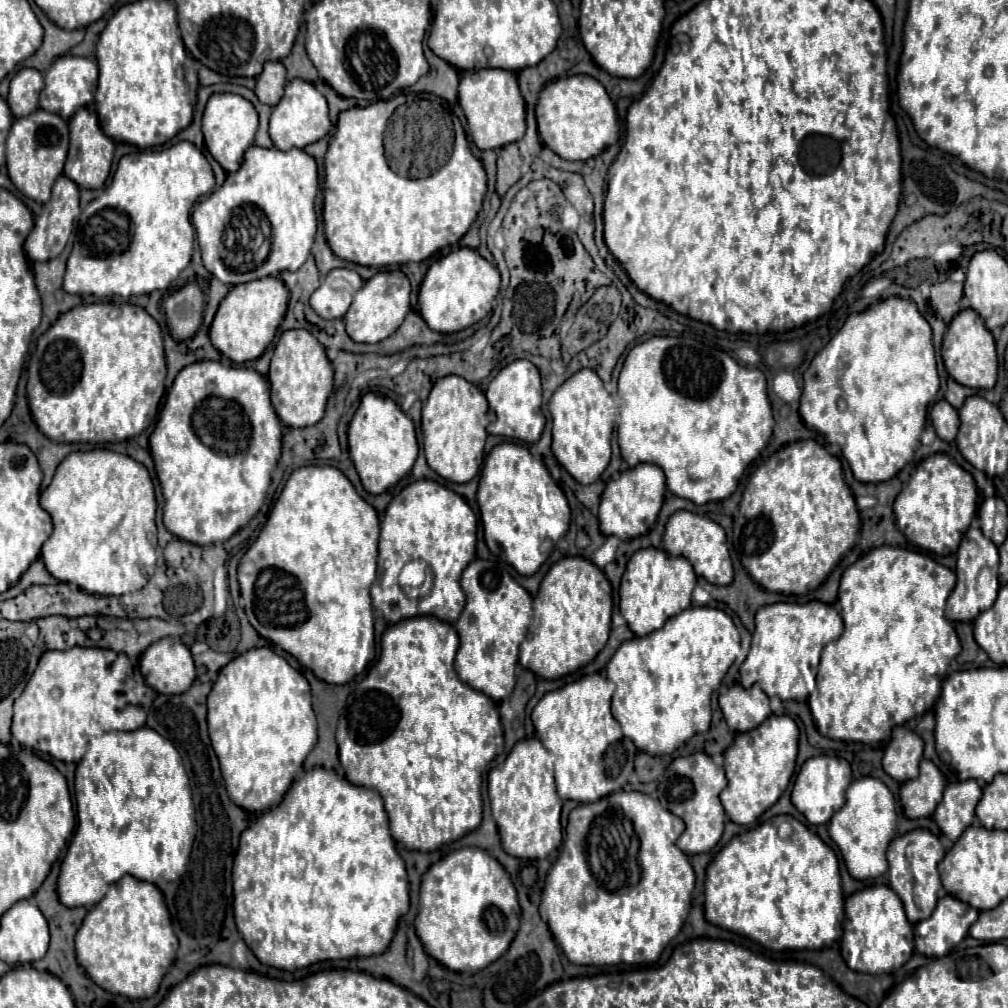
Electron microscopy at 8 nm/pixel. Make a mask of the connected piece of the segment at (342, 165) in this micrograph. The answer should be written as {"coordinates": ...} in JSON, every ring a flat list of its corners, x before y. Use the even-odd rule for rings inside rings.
{"coordinates":[[400,93,388,101,376,101,366,107,346,109,338,117,336,133,330,139,324,159,326,183,324,183,322,217,324,217,324,235,328,239,328,245,340,259,368,267,404,265,412,261,420,263,428,259,434,251,446,247,448,243,450,245,458,243,460,237,470,229,478,211,482,209,488,183,486,169,482,161,472,155,466,133,458,118,452,119,455,132,453,151,426,151,426,175,430,176,410,179,401,177,390,169,383,147,384,131,394,109,404,104,406,100,406,96]]}

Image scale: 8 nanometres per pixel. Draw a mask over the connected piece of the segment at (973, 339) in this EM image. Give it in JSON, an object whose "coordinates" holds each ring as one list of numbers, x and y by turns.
{"coordinates":[[964,309,950,321,942,343,942,359,950,377,960,385,974,389,992,389,996,385,998,357,994,337,974,309]]}

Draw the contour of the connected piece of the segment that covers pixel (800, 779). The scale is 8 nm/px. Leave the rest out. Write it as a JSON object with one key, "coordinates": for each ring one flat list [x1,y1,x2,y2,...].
{"coordinates":[[830,755,812,757,802,765,800,773,796,775,792,787,792,803,806,817,808,823,824,825,844,805,844,791,850,783,852,783,852,769,846,759,830,757]]}

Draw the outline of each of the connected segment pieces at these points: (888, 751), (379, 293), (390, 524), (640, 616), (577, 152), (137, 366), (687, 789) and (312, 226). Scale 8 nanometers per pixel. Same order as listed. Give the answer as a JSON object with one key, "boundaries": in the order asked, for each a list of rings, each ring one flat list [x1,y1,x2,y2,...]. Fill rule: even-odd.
{"boundaries":[[[894,727,890,741,884,749,882,767,898,783,914,779,918,775,918,763,922,759,924,743,908,727]],[[380,271,364,283,364,287,354,295,354,301,344,315,346,333,360,343,378,343,390,337,404,321,410,311,410,281,402,271]],[[418,479,394,495,382,517,378,575,370,589,374,609,378,609,390,623,408,617,402,609,454,623,466,603,464,591,460,587,460,575,474,559,476,525,476,515,468,503,438,481],[412,559,426,561,434,571,434,587,430,595,416,603,406,599,406,595,400,591,400,585,396,583,400,569]],[[648,547,636,551,622,577,620,585,620,613,624,615,630,631,638,637,648,635,650,631,660,629,666,619,678,615,692,603,692,591,696,587,696,573,690,567,688,559,670,557,662,549]],[[572,75,548,83,538,97,536,119,542,143,562,159,586,161,618,141,616,107,602,83,590,75]],[[88,303,88,305,78,305,66,313,62,313,56,323,52,323,52,327,40,335,38,343,36,343,36,349,34,353,30,355,30,361,28,361,28,401,30,401,30,411,32,411,32,417,38,425,38,429,52,441,58,441,58,443,112,443,112,441,126,441,134,435,140,435,148,425,150,421,154,419,154,415,159,412,160,399,165,392,164,381,166,379,166,357,164,353,164,341,162,341,162,331,160,331,160,325,156,323,156,319,152,315,146,313,144,307,138,307,138,305,130,305,130,303,120,303,120,305,114,305,114,303]],[[694,751,692,755,686,757,676,757,660,785,658,785,658,799,662,803,662,807,666,807,668,811,672,811,674,815,678,815,684,823,686,823,686,831,678,837,678,847,684,853,706,853,710,849,716,847,716,843,722,837,724,831,724,819,726,813,722,809,720,803,720,791,726,787,726,773,724,767,716,765,714,759,702,751]],[[252,145,246,151,242,167,236,173,230,173,224,185,210,197,200,201,192,211,192,223,196,227,204,267,226,285,240,285,268,275,278,275,280,271,286,269,290,271,300,269,306,257,310,255,310,247,316,235,316,213,314,213,316,193,318,193,318,175,316,161,312,155,296,147,290,151,280,151,276,147,266,149],[234,211,246,211,248,221,232,221]]]}

